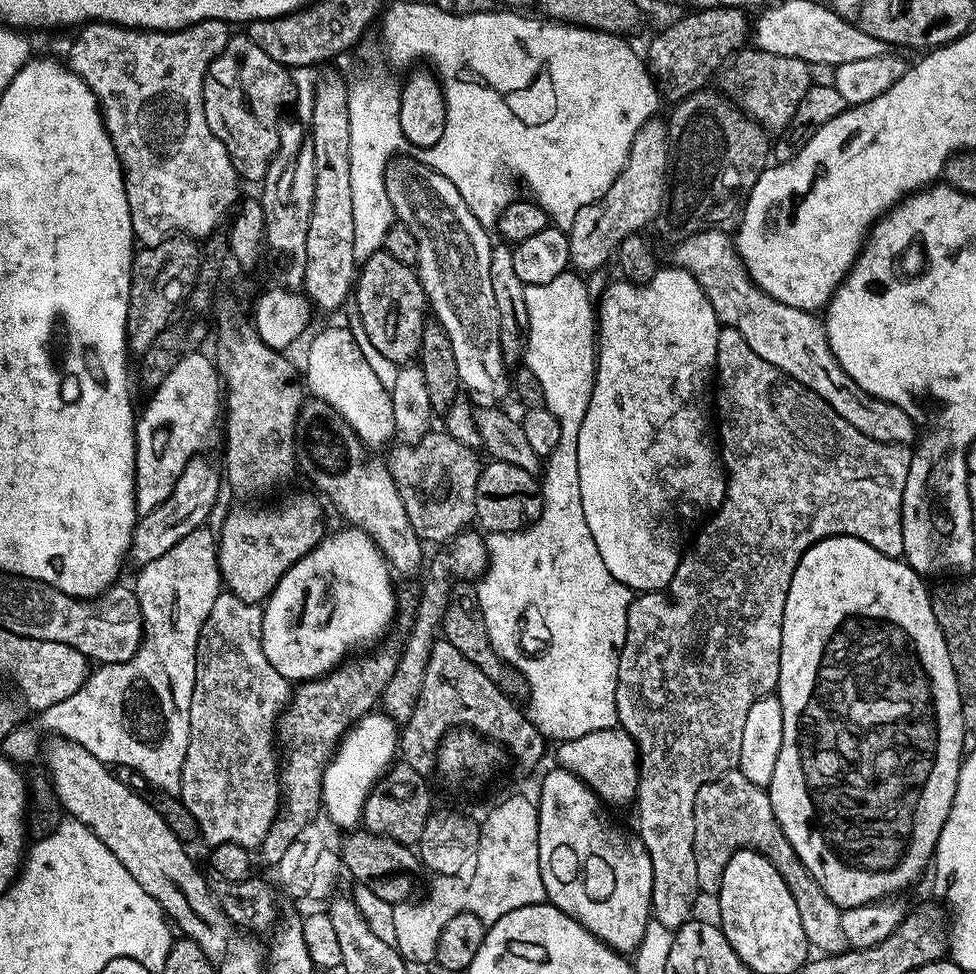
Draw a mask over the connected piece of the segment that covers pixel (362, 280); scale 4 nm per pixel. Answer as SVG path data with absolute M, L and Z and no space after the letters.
M383 250L374 253L359 265L354 300L355 296L355 315L360 316L374 350L399 366L409 363L419 353L426 321L424 288L413 265L398 262L398 258Z

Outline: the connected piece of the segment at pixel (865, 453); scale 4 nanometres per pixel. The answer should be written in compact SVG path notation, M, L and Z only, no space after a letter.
M721 327L718 334L714 408L718 413L720 459L724 461L724 472L728 476L724 501L720 508L711 513L707 523L695 533L690 547L681 555L678 570L674 570L674 578L669 582L668 587L658 592L641 592L633 599L628 611L626 638L619 652L616 683L616 718L619 727L623 728L636 744L636 753L640 756L640 781L636 787L634 809L636 808L636 824L640 827L638 829L640 841L644 843L644 849L650 854L652 916L658 922L662 922L662 926L673 930L680 928L687 920L693 919L692 907L695 906L696 899L701 899L702 896L698 886L698 869L694 863L694 802L698 798L698 790L702 790L706 782L717 780L722 774L733 771L739 765L742 754L742 729L746 726L746 714L750 714L750 706L754 706L758 698L771 696L777 691L780 682L782 618L786 610L786 594L790 590L790 582L794 578L794 570L798 566L800 555L811 544L817 544L820 540L831 536L853 536L865 540L870 546L874 546L874 550L882 554L903 557L900 511L906 474L914 456L913 449L907 444L878 442L874 438L866 438L862 430L854 430L854 426L850 426L850 422L846 422L846 418L842 418L842 414L834 411L825 400L818 398L818 394L814 394L806 386L802 386L802 382L778 370L778 366L770 366L766 358L758 358L758 354L754 354L754 350L746 346L746 338L742 338L742 334L738 334L738 330L733 328Z

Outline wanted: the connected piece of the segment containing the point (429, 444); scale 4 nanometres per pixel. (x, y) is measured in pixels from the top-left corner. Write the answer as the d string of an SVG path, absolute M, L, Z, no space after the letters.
M429 430L418 443L397 443L395 447L386 466L398 486L410 526L429 545L451 541L476 519L475 490L482 467L482 460L476 457L477 449L462 446L462 442L443 430Z

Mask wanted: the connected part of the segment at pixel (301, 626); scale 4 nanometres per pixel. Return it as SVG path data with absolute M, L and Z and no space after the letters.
M344 526L333 536L332 533L325 535L312 552L307 552L297 564L286 570L263 605L262 650L266 650L270 666L290 682L319 680L341 667L348 658L344 656L350 655L355 648L368 650L379 645L396 616L396 592L392 589L392 580L394 573L388 561L368 533Z

